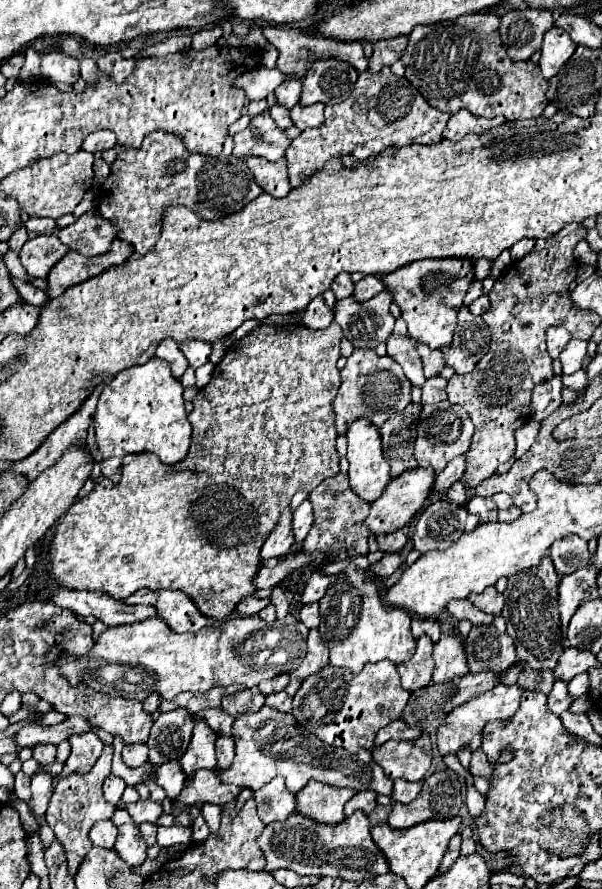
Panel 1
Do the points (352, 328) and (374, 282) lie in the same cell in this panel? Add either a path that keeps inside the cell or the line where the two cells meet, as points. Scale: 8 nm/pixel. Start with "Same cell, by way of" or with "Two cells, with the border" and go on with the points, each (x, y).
Two cells, with the border (351, 297), (353, 300), (356, 300), (357, 302), (369, 301), (372, 300), (372, 297), (375, 297), (378, 293), (381, 293), (383, 290), (385, 290)

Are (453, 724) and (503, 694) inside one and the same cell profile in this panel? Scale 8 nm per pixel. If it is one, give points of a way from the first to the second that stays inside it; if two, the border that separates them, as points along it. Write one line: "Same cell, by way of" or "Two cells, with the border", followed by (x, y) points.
Same cell, by way of (478, 705)

